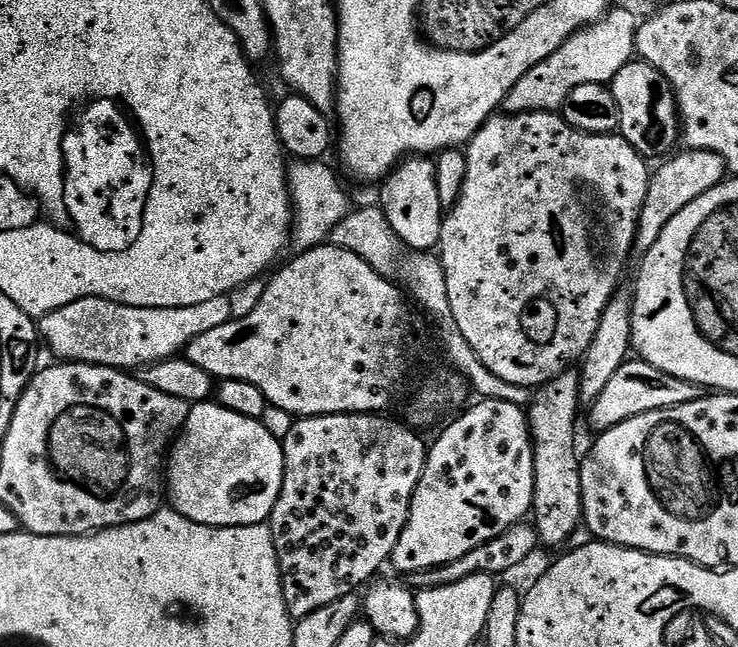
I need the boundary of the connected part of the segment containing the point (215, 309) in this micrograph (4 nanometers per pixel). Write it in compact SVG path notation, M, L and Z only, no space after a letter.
M91 296L39 317L38 327L47 351L49 348L57 361L139 370L149 364L179 357L194 338L230 319L232 311L228 296L181 308L131 308L103 300L101 296Z

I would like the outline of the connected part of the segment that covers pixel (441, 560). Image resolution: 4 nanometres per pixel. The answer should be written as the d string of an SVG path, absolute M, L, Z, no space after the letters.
M477 399L475 403L476 405L469 412L462 413L436 441L431 441L424 473L412 495L408 521L390 557L391 567L396 567L400 572L405 572L405 574L425 572L428 568L437 568L443 564L454 562L454 558L462 558L462 554L470 554L470 550L498 538L513 524L521 523L527 517L524 515L529 515L532 512L532 503L534 502L534 450L532 449L532 431L528 425L527 411L523 407L515 405L514 402Z

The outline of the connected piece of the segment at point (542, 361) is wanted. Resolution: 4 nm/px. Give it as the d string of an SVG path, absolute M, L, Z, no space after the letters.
M555 112L494 115L474 134L474 138L468 141L466 151L466 182L462 182L462 194L458 202L453 208L447 209L438 245L438 257L445 270L450 309L454 312L455 321L458 322L463 337L470 342L482 363L503 381L536 390L549 384L563 372L569 371L577 362L583 361L590 342L594 342L594 334L598 330L602 314L617 295L616 287L624 276L628 255L634 252L638 218L646 202L650 164L621 135L603 136L583 132L570 126L564 121L563 115Z

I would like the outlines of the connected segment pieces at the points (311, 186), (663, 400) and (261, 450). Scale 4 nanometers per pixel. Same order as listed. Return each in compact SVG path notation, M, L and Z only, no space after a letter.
M293 159L287 165L288 193L292 196L292 235L297 249L307 250L325 243L335 233L336 227L350 213L348 198L340 186L340 180L323 159Z
M629 358L625 364L618 366L618 371L610 378L610 383L590 406L592 424L596 427L597 433L605 432L630 418L638 418L638 414L650 414L663 408L686 406L690 402L698 402L705 395L705 389L699 384L674 378L674 374L666 374L658 370L658 366L650 366L645 360Z
M215 402L191 405L186 422L171 445L170 455L166 460L166 496L170 504L172 500L171 507L175 512L190 518L190 522L205 524L211 528L237 528L238 526L265 523L271 517L274 506L278 502L278 494L282 490L282 482L284 481L284 445L266 425L267 423L259 420L242 418L242 414L234 414L234 410L226 410Z

